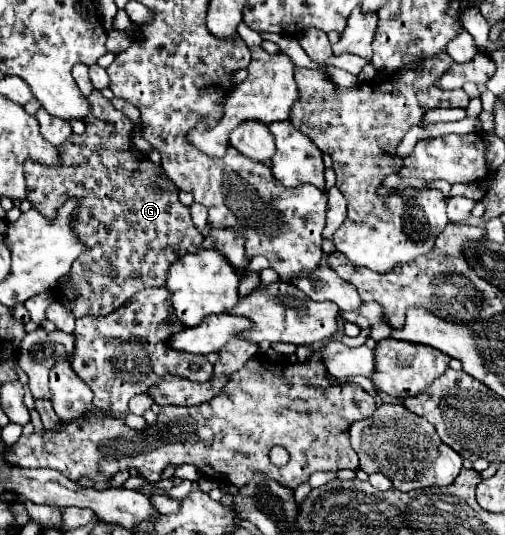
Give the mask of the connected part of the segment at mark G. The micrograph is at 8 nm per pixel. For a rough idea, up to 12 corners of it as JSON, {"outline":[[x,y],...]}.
{"outline":[[99,90],[33,206],[81,202],[89,244],[55,300],[105,316],[203,236]]}

